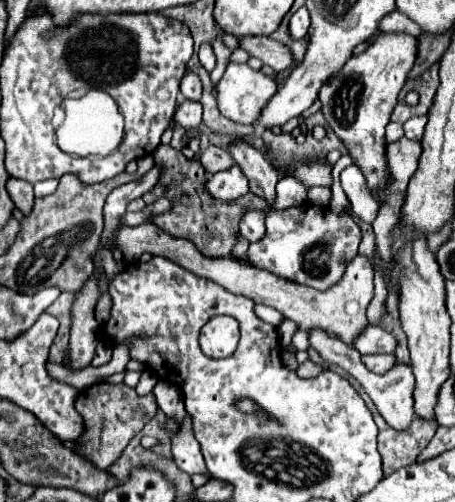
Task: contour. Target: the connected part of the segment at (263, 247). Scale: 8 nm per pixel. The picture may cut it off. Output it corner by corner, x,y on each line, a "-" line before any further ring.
312,203
268,213
266,227
268,235
260,243
250,245
246,261
258,269
266,269
278,277
318,291
326,291
344,275
344,259
352,261
358,255
362,239
360,227
350,215
336,215
334,211

